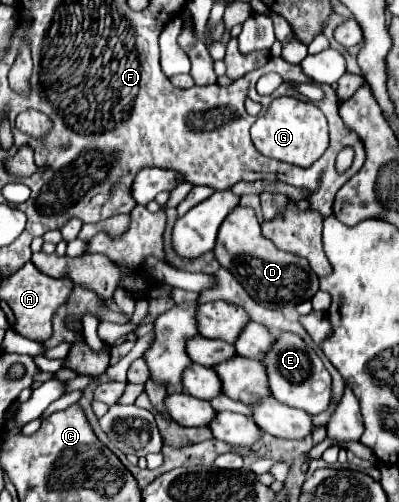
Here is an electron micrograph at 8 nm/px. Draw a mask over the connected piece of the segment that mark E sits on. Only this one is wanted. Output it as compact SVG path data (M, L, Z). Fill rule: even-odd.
M285 332L277 338L273 348L263 360L269 376L269 386L273 396L293 408L301 408L309 414L321 414L331 404L331 374L325 370L321 358L309 348L299 336Z

